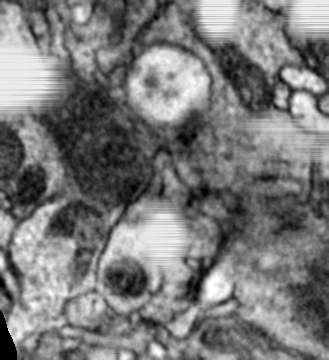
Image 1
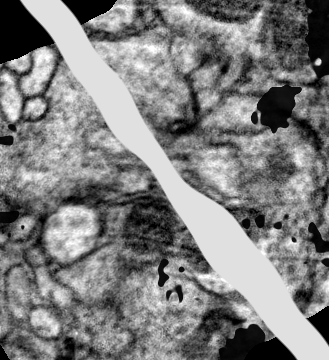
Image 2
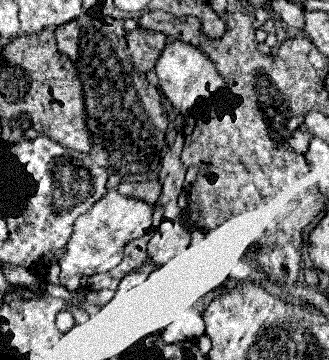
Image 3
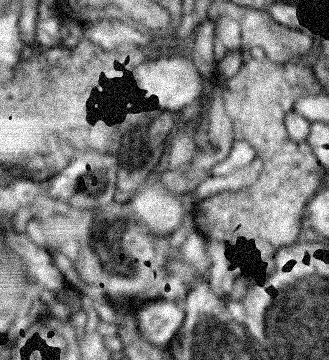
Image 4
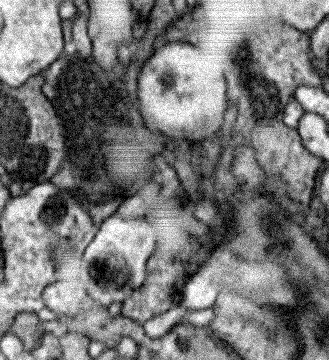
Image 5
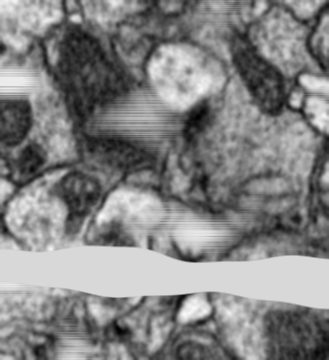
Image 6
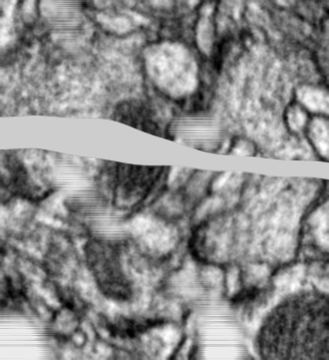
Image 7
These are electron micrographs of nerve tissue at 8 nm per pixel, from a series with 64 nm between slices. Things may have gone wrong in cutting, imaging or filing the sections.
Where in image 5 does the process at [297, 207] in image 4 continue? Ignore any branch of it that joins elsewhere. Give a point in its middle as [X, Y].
[265, 64]

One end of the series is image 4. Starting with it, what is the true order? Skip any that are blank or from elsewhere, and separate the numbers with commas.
4, 7, 2, 3, 6, 1, 5

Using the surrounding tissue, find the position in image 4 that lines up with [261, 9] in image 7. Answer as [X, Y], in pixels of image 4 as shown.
[259, 24]

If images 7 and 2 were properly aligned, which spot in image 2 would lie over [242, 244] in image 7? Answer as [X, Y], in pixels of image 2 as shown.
[170, 82]

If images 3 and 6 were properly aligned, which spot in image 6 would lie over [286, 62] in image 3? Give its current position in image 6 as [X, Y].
[266, 36]

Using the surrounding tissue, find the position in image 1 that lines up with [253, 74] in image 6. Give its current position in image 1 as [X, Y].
[236, 72]

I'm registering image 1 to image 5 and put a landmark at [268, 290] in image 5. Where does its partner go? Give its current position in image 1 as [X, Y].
[284, 272]

